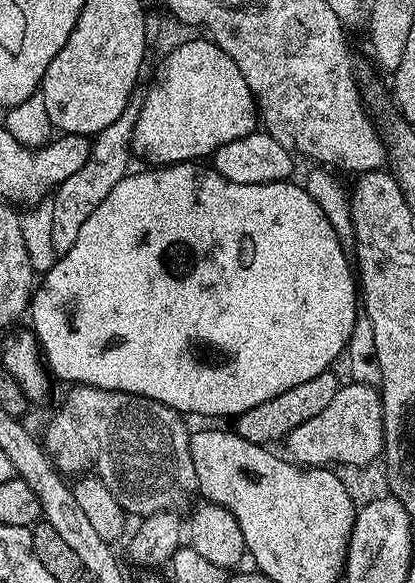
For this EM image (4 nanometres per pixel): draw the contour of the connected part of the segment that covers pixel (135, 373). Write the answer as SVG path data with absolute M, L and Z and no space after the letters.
M181 163L163 167L144 167L141 173L129 172L82 223L74 247L57 259L32 294L30 328L40 342L40 352L51 376L77 385L93 385L99 389L113 389L137 393L146 399L166 403L182 415L197 413L200 417L235 418L241 413L274 399L282 391L314 375L331 370L336 360L346 353L346 343L356 326L358 316L358 281L354 276L346 246L338 239L330 219L322 215L322 207L310 199L303 184L295 180L275 181L261 185L230 183L211 168L199 169L196 163Z

